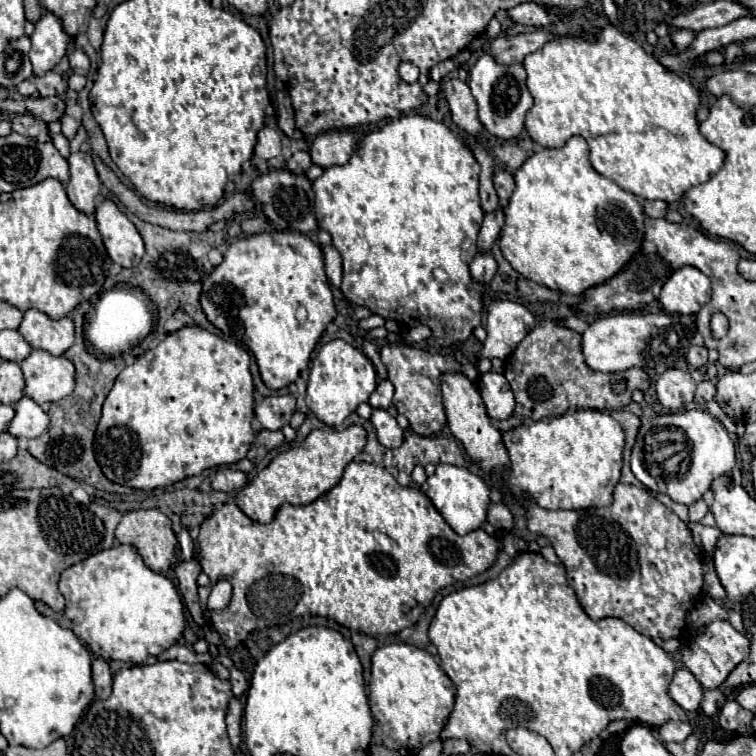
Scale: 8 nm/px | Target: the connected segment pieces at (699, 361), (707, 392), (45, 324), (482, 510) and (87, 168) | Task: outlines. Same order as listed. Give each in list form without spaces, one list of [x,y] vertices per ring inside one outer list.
[[[691,346],[687,352],[687,362],[693,368],[701,368],[707,364],[707,348],[705,346]]]
[[[703,380],[699,386],[697,386],[697,392],[695,392],[695,402],[699,406],[705,406],[709,400],[713,400],[715,396],[715,384],[711,380]]]
[[[27,310],[23,314],[19,332],[29,342],[31,348],[45,350],[53,356],[61,356],[65,350],[73,346],[75,340],[73,320],[69,318],[51,320],[39,310]]]
[[[437,464],[433,476],[427,478],[427,498],[433,502],[437,512],[447,520],[447,524],[457,534],[469,534],[487,520],[487,506],[489,506],[489,486],[471,470],[459,468],[453,464]]]
[[[75,152],[69,156],[69,174],[71,180],[67,184],[67,196],[71,204],[91,216],[95,212],[95,202],[101,192],[101,180],[97,176],[91,152]]]

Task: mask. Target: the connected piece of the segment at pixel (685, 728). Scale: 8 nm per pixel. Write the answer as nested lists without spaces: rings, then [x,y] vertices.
[[[669,720],[659,728],[659,738],[663,742],[683,742],[691,732],[693,732],[693,726],[689,722]]]

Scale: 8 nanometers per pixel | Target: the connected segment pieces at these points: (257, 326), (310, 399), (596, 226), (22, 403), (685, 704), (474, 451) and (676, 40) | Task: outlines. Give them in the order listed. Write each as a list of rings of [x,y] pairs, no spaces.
[[[263,232],[233,240],[223,262],[203,282],[201,308],[215,328],[253,352],[259,374],[271,390],[285,388],[299,378],[299,372],[309,364],[317,340],[337,314],[325,276],[323,252],[311,236],[301,232]]]
[[[331,340],[321,346],[313,360],[309,384],[307,384],[307,406],[327,426],[339,426],[349,414],[357,410],[361,402],[367,402],[371,392],[377,388],[377,372],[361,349],[349,346],[343,340]]]
[[[571,136],[565,142],[563,148],[545,148],[541,152],[531,154],[523,162],[523,166],[515,172],[515,190],[511,194],[511,200],[509,200],[509,206],[507,206],[507,212],[505,212],[505,226],[501,230],[499,246],[501,246],[503,256],[509,260],[509,264],[519,274],[523,274],[525,278],[529,278],[529,280],[533,280],[537,284],[543,284],[543,286],[547,286],[551,290],[557,290],[557,292],[569,292],[573,296],[581,296],[587,288],[597,286],[597,284],[603,284],[605,280],[609,280],[611,276],[615,276],[629,262],[629,258],[641,248],[641,242],[643,242],[643,220],[645,220],[645,214],[643,214],[641,200],[637,196],[633,196],[631,192],[621,190],[615,182],[607,180],[605,176],[597,174],[595,168],[591,166],[591,162],[589,162],[589,146],[587,146],[585,138],[583,136]]]
[[[23,396],[15,404],[15,418],[9,422],[7,432],[15,438],[37,438],[47,430],[47,426],[49,426],[47,412],[37,402]]]
[[[679,668],[669,684],[669,694],[685,712],[693,712],[703,700],[703,686],[687,668]]]
[[[445,372],[443,376],[439,376],[441,382],[441,390],[443,390],[443,404],[445,404],[445,414],[447,414],[447,424],[453,432],[453,436],[457,440],[463,442],[465,450],[469,452],[469,456],[489,474],[491,470],[495,472],[503,472],[507,468],[507,452],[505,446],[501,442],[501,432],[497,428],[493,428],[487,410],[483,408],[483,400],[479,396],[477,386],[463,374],[463,372]]]
[[[675,30],[675,32],[671,32],[671,42],[679,50],[687,48],[693,42],[693,38],[695,38],[695,32],[691,32],[691,30]]]

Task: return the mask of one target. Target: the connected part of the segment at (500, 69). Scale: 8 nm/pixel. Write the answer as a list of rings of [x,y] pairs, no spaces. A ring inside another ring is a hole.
[[[485,52],[469,72],[467,84],[477,102],[479,120],[493,136],[497,136],[501,140],[511,140],[521,134],[525,114],[533,106],[533,98],[525,86],[525,78],[527,78],[527,74],[521,64],[501,66],[493,60],[493,56],[489,52]]]

